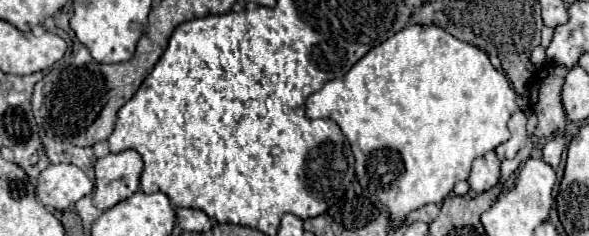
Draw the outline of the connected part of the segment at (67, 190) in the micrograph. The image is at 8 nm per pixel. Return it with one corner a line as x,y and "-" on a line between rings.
69,163
49,165
37,179
37,199
55,211
75,205
91,191
93,181
83,173
83,169

